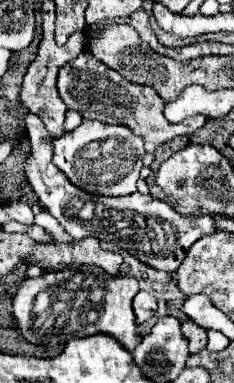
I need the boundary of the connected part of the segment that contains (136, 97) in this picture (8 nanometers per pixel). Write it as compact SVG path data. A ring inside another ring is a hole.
M90 51L80 53L76 59L66 63L58 73L58 93L68 109L78 111L84 119L96 119L102 123L124 125L132 133L144 139L148 153L154 153L160 143L166 143L178 135L192 135L206 123L206 117L194 115L182 121L180 125L168 123L164 117L164 103L158 99L158 93L148 85L136 85L126 81L120 73L100 63Z

